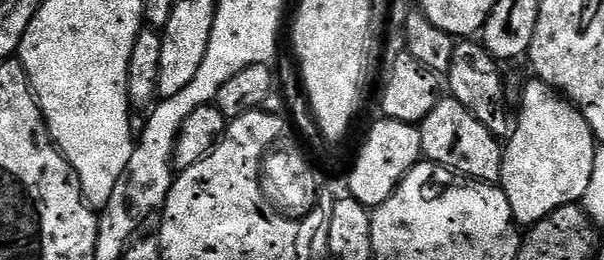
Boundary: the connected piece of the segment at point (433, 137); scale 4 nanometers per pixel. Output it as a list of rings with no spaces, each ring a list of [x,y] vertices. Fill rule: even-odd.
[[[442,99],[436,107],[432,107],[430,114],[420,122],[422,131],[422,155],[425,160],[445,169],[454,170],[455,174],[466,179],[498,183],[502,180],[502,155],[504,145],[497,137],[493,137],[476,119],[467,111],[459,101]]]

